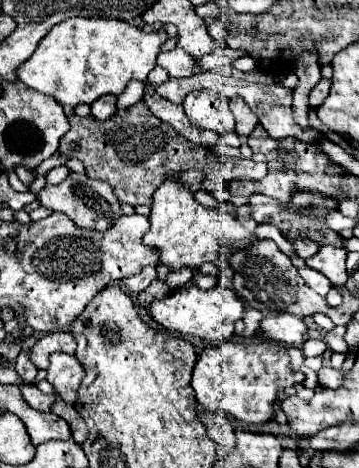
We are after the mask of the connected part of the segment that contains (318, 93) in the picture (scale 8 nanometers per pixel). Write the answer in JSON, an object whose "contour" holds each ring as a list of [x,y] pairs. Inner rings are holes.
{"contour":[[[320,79],[320,83],[310,91],[310,105],[320,105],[328,97],[330,85],[332,85],[332,79]]]}

